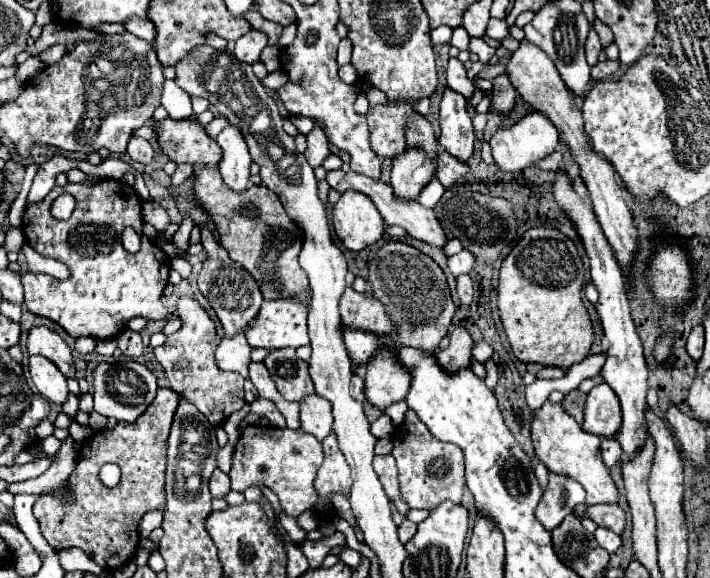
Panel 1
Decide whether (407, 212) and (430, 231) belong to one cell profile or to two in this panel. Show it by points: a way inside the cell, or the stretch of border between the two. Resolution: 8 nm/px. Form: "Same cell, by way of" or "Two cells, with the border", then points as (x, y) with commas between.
Same cell, by way of (418, 223)

